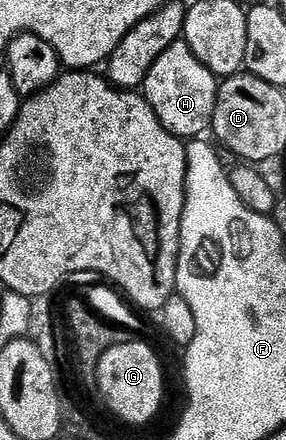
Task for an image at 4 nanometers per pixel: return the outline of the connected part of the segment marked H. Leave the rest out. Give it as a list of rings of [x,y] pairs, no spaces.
[[[183,40],[170,44],[170,46],[158,56],[142,85],[142,93],[160,118],[160,123],[181,140],[195,139],[197,136],[203,135],[200,134],[203,130],[205,133],[205,131],[211,127],[217,89],[217,75],[212,74],[210,68],[206,68],[206,64],[202,64],[202,60],[198,60],[194,56],[194,52],[190,49],[188,43]]]

